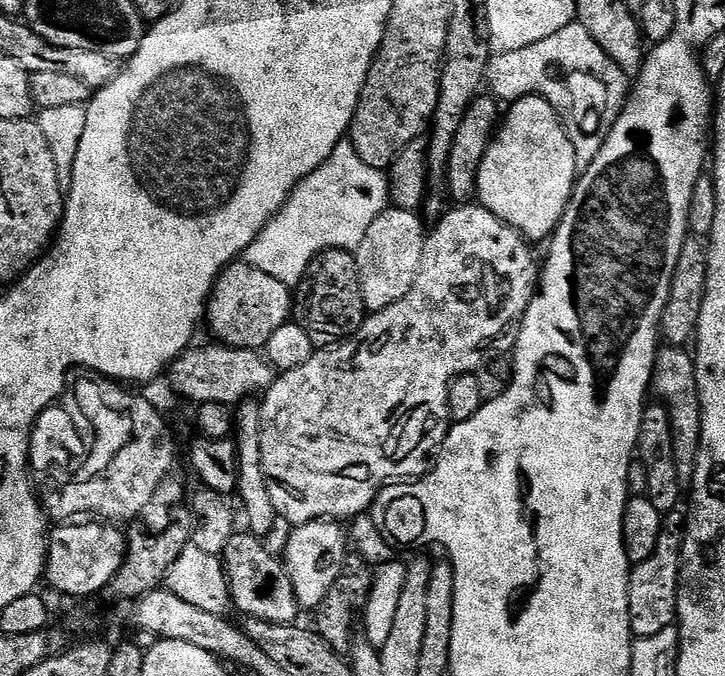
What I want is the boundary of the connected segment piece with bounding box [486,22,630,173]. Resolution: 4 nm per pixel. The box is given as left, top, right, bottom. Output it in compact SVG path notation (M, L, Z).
M579 22L566 25L558 34L542 38L542 42L534 42L534 46L495 53L488 61L486 84L496 98L505 92L512 100L537 95L550 102L572 137L577 173L585 172L598 158L630 91L629 77Z

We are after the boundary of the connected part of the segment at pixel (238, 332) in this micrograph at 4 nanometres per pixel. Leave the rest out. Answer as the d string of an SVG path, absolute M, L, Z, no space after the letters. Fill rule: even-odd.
M233 262L221 272L212 287L212 295L206 305L206 328L213 332L215 339L229 348L251 348L264 350L270 342L270 336L283 324L293 319L292 305L294 303L293 289L287 288L278 278L270 278L266 270L258 270L243 262Z

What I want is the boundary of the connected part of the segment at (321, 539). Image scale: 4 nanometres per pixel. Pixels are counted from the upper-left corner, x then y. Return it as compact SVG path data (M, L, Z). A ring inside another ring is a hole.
M311 520L309 524L298 524L291 529L288 541L284 544L282 559L288 567L290 582L294 586L296 601L301 609L314 610L326 598L326 590L334 586L334 582L346 567L346 557L350 552L350 540L337 521Z

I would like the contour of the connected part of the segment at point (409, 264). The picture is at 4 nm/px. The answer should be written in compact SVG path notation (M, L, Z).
M392 206L374 218L374 226L366 230L366 238L362 238L354 255L364 306L369 313L386 310L386 306L394 306L398 298L406 298L406 294L410 294L414 278L418 278L418 270L422 266L426 243L426 227L423 223L425 221L416 212Z

